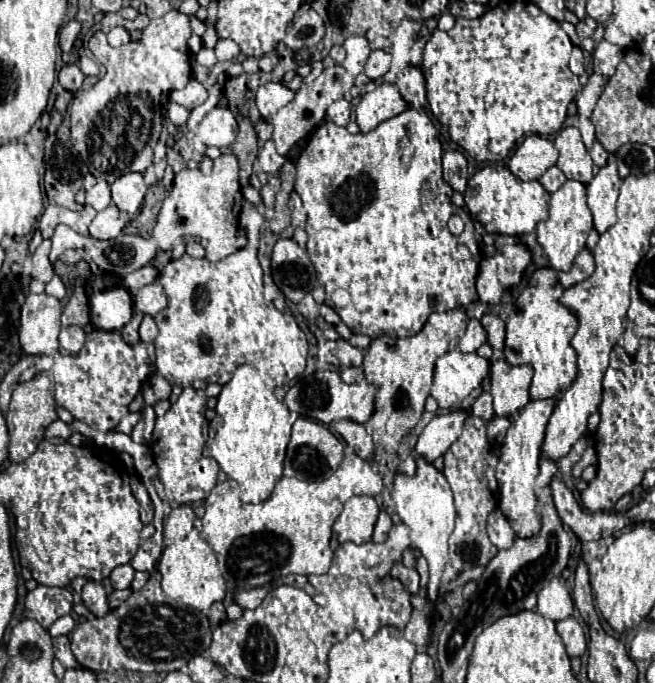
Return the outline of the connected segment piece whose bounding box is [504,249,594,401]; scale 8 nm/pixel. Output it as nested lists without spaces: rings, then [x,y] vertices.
[[[582,249],[568,273],[560,273],[550,267],[538,269],[530,277],[526,289],[516,299],[516,307],[506,321],[504,359],[508,365],[530,365],[534,369],[530,385],[532,401],[560,397],[578,375],[576,351],[570,345],[570,339],[576,333],[576,315],[572,315],[566,307],[562,307],[558,299],[568,287],[588,279],[592,273],[594,273],[594,257],[588,249]]]

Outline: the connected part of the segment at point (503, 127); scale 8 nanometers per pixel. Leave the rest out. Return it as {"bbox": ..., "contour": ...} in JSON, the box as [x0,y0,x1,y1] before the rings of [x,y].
{"bbox":[422,1,580,162],"contour":[[[502,1],[476,19],[456,19],[450,31],[436,29],[424,49],[422,73],[426,75],[428,105],[432,115],[448,131],[450,139],[477,162],[506,159],[524,135],[554,135],[566,119],[566,107],[574,101],[580,81],[568,69],[572,51],[560,23],[528,1]]]}

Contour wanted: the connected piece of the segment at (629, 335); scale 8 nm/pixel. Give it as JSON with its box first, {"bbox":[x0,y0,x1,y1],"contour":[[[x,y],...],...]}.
{"bbox":[622,329,638,355],"contour":[[[632,329],[624,331],[624,343],[622,345],[624,345],[624,351],[628,355],[636,355],[636,351],[638,351],[638,339],[636,339],[636,335],[634,335]]]}

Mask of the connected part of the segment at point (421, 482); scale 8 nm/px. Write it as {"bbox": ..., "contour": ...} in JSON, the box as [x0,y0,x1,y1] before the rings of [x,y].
{"bbox":[392,459,456,603],"contour":[[[420,459],[418,461],[418,471],[416,471],[414,477],[406,477],[406,475],[396,473],[392,499],[396,503],[396,513],[400,515],[402,523],[410,529],[412,547],[418,549],[428,561],[428,569],[430,569],[428,599],[434,603],[438,599],[440,577],[444,573],[444,565],[446,565],[446,559],[448,559],[448,537],[454,529],[454,519],[456,519],[456,509],[454,509],[454,499],[452,499],[450,485],[434,465]]]}

